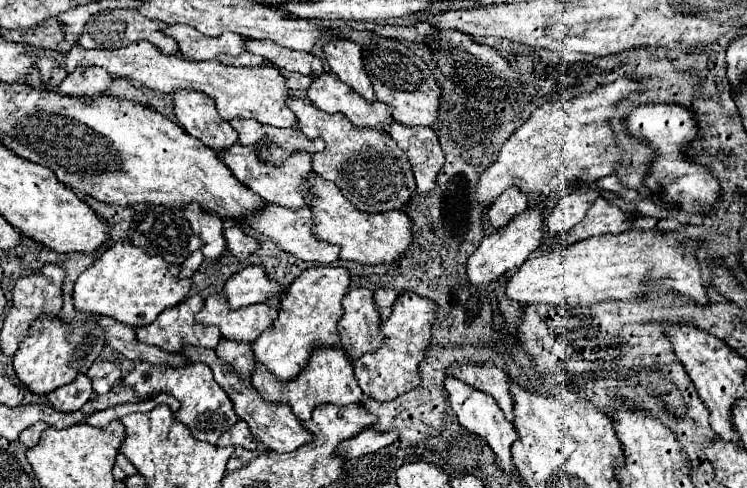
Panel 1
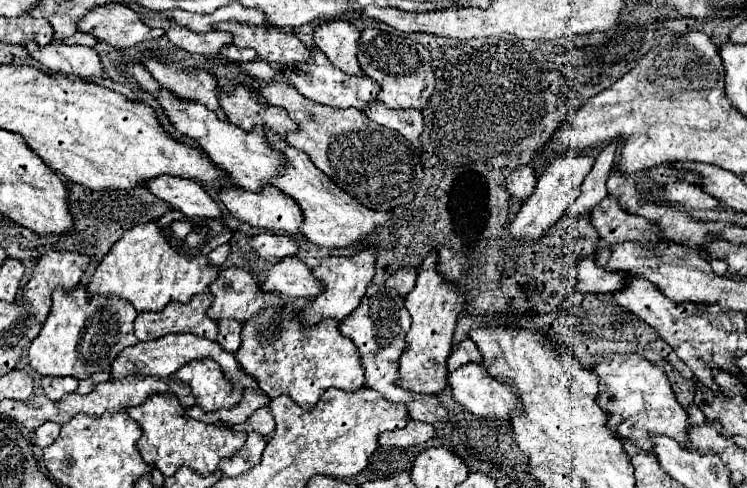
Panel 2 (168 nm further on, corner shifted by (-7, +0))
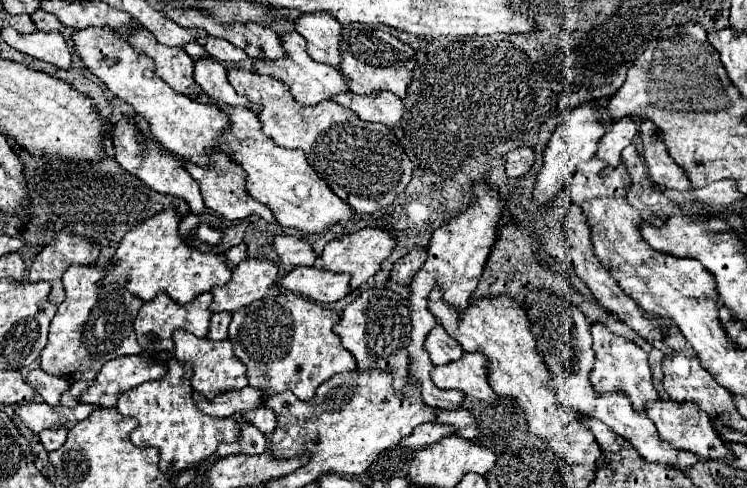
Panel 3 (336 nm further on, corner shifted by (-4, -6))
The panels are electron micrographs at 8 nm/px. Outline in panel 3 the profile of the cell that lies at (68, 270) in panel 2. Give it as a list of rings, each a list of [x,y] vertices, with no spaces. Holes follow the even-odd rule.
[[[59,232],[53,242],[49,242],[33,260],[31,270],[29,270],[29,282],[49,282],[51,292],[49,300],[53,304],[63,302],[63,286],[61,286],[61,276],[65,270],[73,264],[79,266],[91,266],[95,264],[99,256],[99,248],[91,244],[87,238],[79,238],[67,232]]]

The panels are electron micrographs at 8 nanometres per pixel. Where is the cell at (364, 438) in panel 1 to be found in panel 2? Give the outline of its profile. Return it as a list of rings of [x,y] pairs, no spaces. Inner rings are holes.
[[[410,420],[406,428],[402,430],[392,430],[392,432],[384,432],[380,436],[380,446],[418,446],[424,444],[426,440],[434,438],[436,430],[432,424],[426,422],[414,422]]]

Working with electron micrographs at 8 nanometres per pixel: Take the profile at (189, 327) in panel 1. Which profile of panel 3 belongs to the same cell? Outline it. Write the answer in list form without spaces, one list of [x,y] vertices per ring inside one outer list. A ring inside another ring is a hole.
[[[205,292],[205,294],[197,296],[193,302],[183,304],[183,306],[175,306],[175,302],[167,294],[159,294],[155,300],[143,304],[137,318],[135,318],[133,328],[135,328],[135,334],[137,334],[139,346],[145,352],[171,352],[175,328],[183,328],[187,332],[193,332],[199,338],[207,338],[209,322],[211,322],[211,312],[209,312],[211,302],[213,302],[211,292]]]

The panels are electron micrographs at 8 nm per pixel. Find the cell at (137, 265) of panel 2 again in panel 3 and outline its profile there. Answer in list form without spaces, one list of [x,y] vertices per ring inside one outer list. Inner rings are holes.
[[[169,208],[129,230],[105,268],[107,278],[113,278],[113,282],[129,290],[141,302],[151,302],[159,292],[165,292],[177,304],[187,304],[213,286],[227,284],[231,270],[225,266],[223,256],[189,250],[177,234],[177,224],[179,216]]]

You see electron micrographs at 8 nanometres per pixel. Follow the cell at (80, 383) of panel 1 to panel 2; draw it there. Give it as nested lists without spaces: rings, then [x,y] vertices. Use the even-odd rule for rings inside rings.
[[[42,376],[42,390],[44,394],[50,398],[50,400],[60,400],[64,394],[68,392],[74,392],[76,386],[78,386],[78,380],[72,378],[72,376],[62,376],[62,378],[56,378],[56,376]]]

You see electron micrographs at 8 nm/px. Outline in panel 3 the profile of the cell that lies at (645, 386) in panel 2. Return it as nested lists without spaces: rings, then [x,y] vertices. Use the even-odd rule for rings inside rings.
[[[599,324],[591,326],[593,334],[593,350],[595,350],[595,362],[591,370],[591,384],[597,390],[597,394],[609,394],[613,390],[621,390],[627,394],[627,398],[633,402],[633,408],[637,412],[645,412],[645,406],[659,398],[659,392],[653,386],[651,380],[651,368],[647,362],[647,354],[637,344],[611,334]]]

